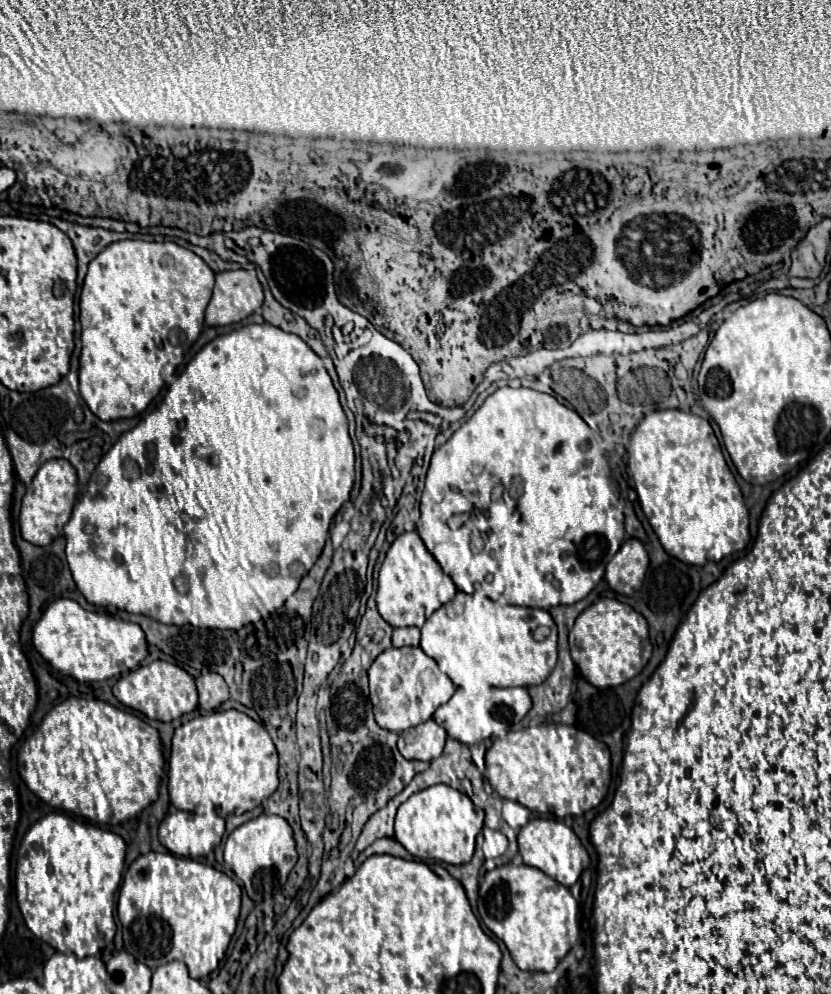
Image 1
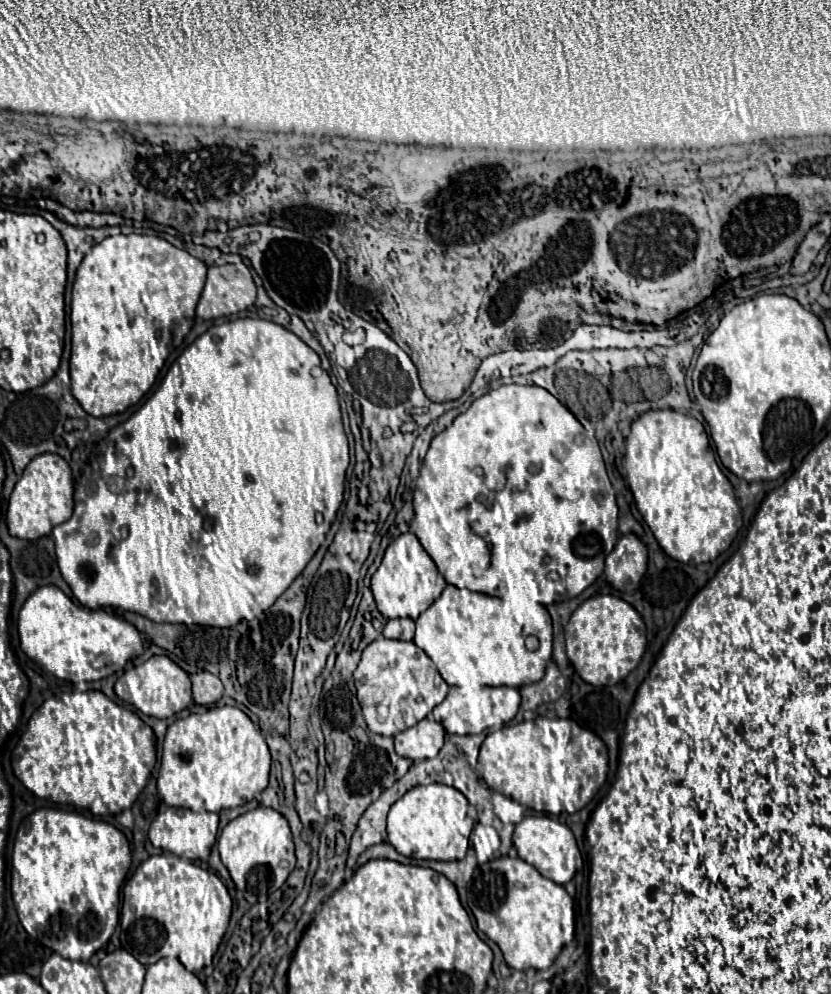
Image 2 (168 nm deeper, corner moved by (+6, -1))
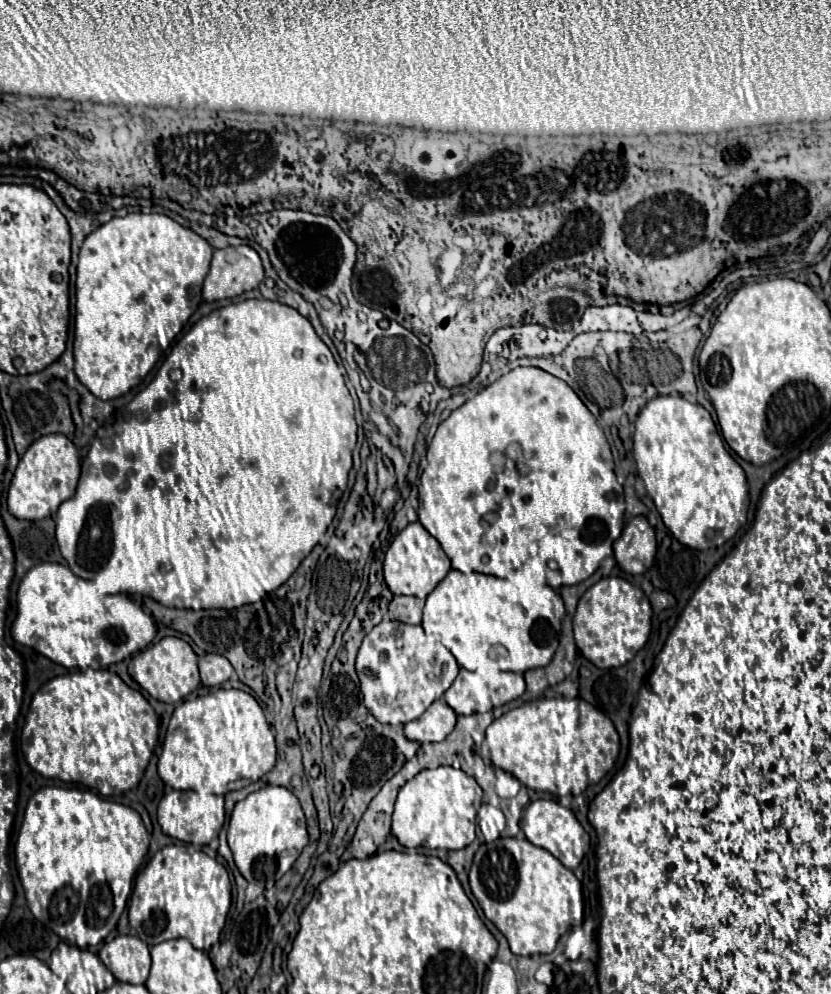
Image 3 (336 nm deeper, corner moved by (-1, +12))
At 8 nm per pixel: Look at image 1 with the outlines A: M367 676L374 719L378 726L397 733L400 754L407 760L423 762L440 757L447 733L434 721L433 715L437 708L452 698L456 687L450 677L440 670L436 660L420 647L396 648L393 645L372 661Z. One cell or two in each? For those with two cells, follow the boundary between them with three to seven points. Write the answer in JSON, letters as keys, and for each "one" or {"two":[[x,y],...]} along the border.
{"A":{"two":[[432,719],[422,721],[397,733]]}}

